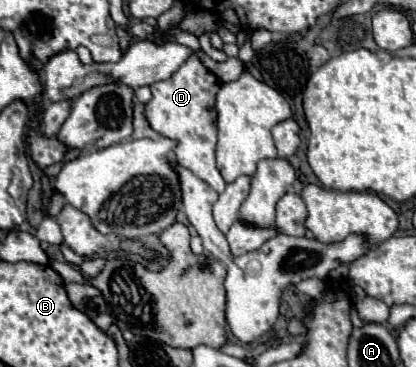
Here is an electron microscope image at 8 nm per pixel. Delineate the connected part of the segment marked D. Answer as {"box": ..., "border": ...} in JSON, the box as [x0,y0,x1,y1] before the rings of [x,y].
{"box":[146,54,226,192],"border":[[[190,54],[188,60],[168,80],[154,82],[150,86],[152,100],[146,104],[146,118],[152,130],[178,142],[174,148],[174,156],[180,166],[192,170],[198,178],[210,184],[216,192],[222,192],[226,188],[226,182],[216,168],[214,112],[210,110],[210,106],[214,106],[214,94],[218,92],[218,88],[220,88],[220,78],[212,74],[198,60],[198,56]]]}

